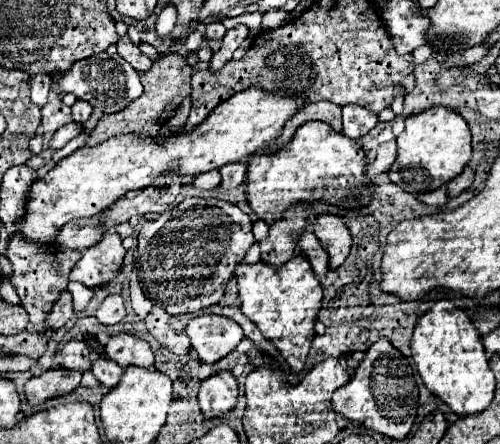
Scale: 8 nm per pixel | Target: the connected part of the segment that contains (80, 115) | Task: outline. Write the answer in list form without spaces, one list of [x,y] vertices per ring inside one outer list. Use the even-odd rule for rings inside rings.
[[[76,100],[76,104],[72,106],[72,116],[74,116],[74,122],[86,122],[92,114],[92,106],[84,100]]]

